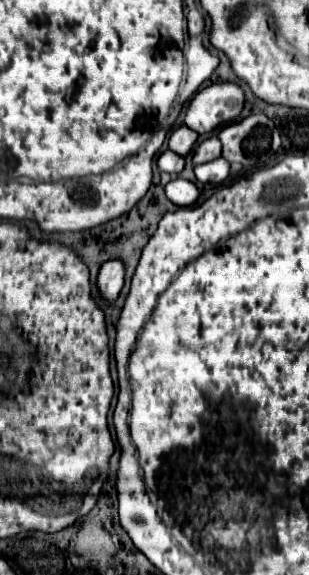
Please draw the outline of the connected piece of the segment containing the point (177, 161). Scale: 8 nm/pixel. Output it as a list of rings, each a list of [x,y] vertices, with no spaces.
[[[166,150],[164,154],[160,154],[158,158],[158,168],[162,172],[168,172],[172,176],[178,176],[184,170],[184,158],[172,150]]]

